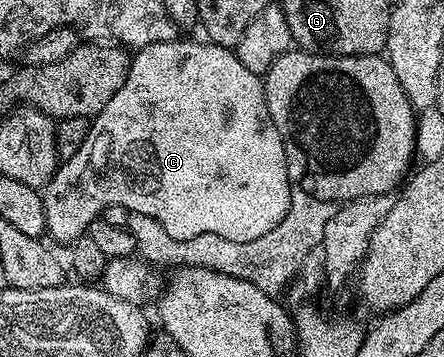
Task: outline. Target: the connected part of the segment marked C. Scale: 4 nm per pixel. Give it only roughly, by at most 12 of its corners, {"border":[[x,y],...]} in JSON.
{"border":[[207,40],[135,50],[44,186],[246,243],[294,188],[261,74]]}

